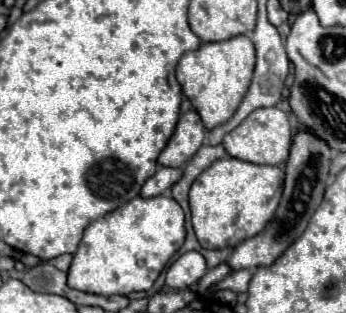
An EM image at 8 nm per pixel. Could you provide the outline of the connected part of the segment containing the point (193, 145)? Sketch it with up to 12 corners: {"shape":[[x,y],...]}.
{"shape":[[195,109],[181,115],[159,155],[183,167],[203,145],[205,125]]}

